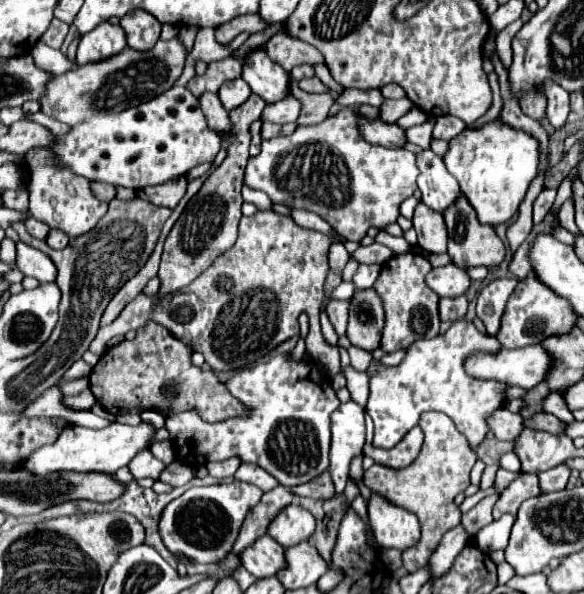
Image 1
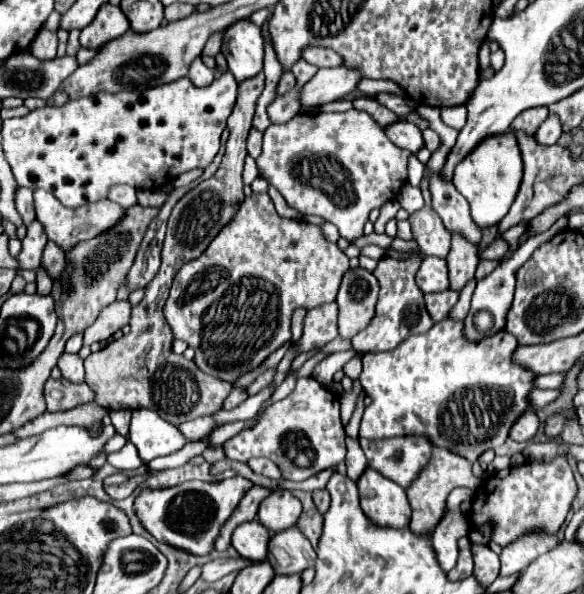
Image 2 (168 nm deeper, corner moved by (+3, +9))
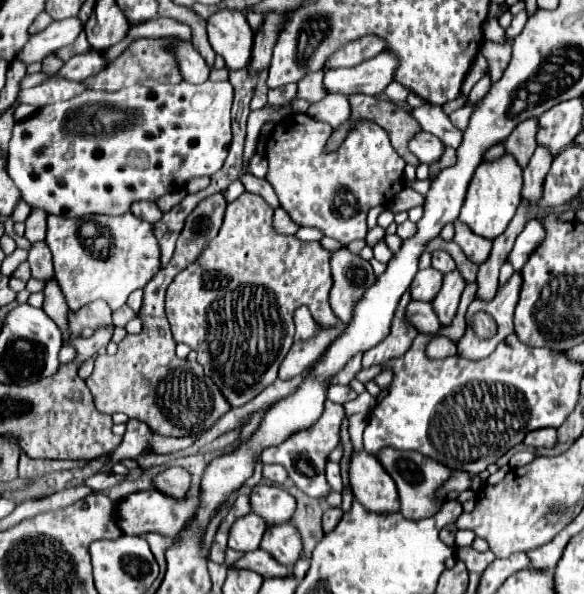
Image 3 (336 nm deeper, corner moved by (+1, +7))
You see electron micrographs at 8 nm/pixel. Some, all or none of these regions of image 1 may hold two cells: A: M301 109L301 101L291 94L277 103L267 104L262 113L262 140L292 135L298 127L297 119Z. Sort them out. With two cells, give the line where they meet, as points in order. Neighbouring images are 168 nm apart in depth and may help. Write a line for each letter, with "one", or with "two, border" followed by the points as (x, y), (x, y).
A: two, border (262, 122), (279, 123), (296, 122)

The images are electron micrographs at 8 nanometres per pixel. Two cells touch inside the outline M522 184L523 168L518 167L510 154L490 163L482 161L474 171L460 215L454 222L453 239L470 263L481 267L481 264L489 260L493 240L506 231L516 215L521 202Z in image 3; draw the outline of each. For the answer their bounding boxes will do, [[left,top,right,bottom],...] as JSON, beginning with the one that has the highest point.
[[458,154,523,241],[453,219,493,267]]

